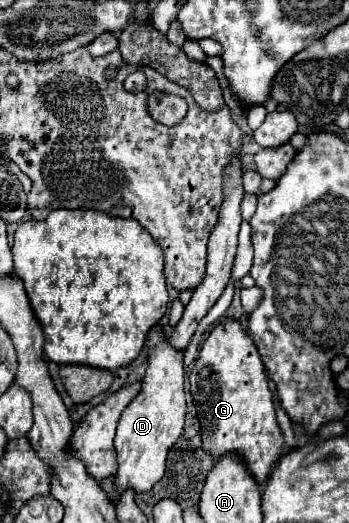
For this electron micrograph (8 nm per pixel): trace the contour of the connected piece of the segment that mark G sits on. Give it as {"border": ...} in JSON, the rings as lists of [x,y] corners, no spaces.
{"border":[[[223,319],[219,325],[215,325],[209,331],[209,335],[201,343],[199,357],[193,363],[189,381],[191,381],[191,395],[197,407],[197,417],[201,423],[201,435],[203,435],[205,449],[211,451],[215,459],[229,451],[239,451],[249,463],[251,475],[259,483],[263,483],[271,467],[283,455],[283,435],[275,419],[275,409],[271,403],[271,391],[267,387],[267,375],[265,375],[263,361],[239,319]]]}

